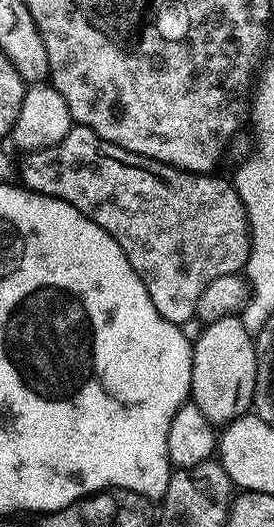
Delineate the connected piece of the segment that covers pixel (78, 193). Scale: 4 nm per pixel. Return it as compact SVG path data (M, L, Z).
M78 125L72 126L71 132L57 145L53 145L49 149L41 149L40 151L28 151L24 159L27 160L20 167L18 164L17 167L17 175L23 178L20 179L22 186L26 187L28 191L36 191L38 195L57 197L61 201L73 205L73 209L85 213L85 217L89 217L89 221L101 225L101 229L105 229L105 233L109 233L109 237L113 237L113 241L117 241L117 245L121 245L129 265L133 265L137 277L141 277L141 281L145 285L145 289L149 293L157 313L161 313L161 317L165 317L165 321L187 325L187 322L196 318L195 305L198 297L201 296L207 285L212 284L217 277L225 277L226 275L242 272L247 266L247 253L251 250L251 237L247 225L245 205L241 201L239 194L235 192L234 182L227 180L226 183L223 179L214 179L216 176L211 173L181 171L178 167L170 167L168 163L158 163L156 159L147 159L143 155L129 153L125 149L121 149L101 137L97 137L97 133L93 133L88 127L80 127Z

